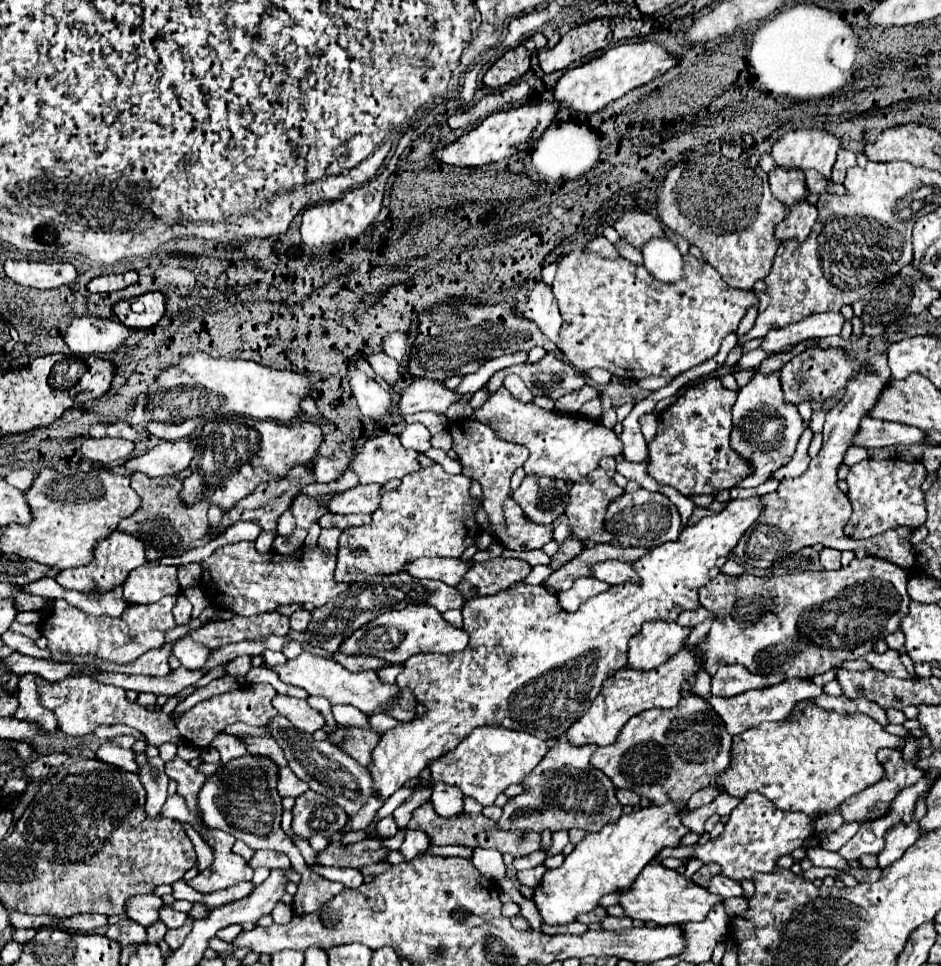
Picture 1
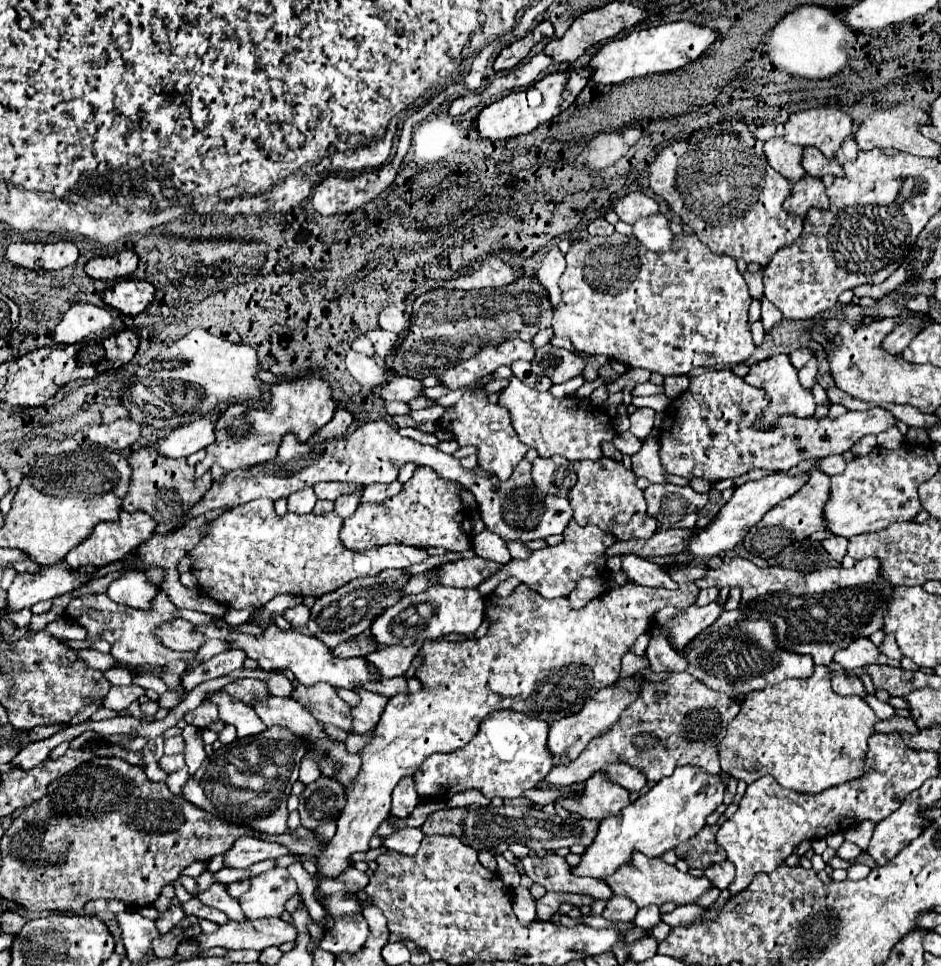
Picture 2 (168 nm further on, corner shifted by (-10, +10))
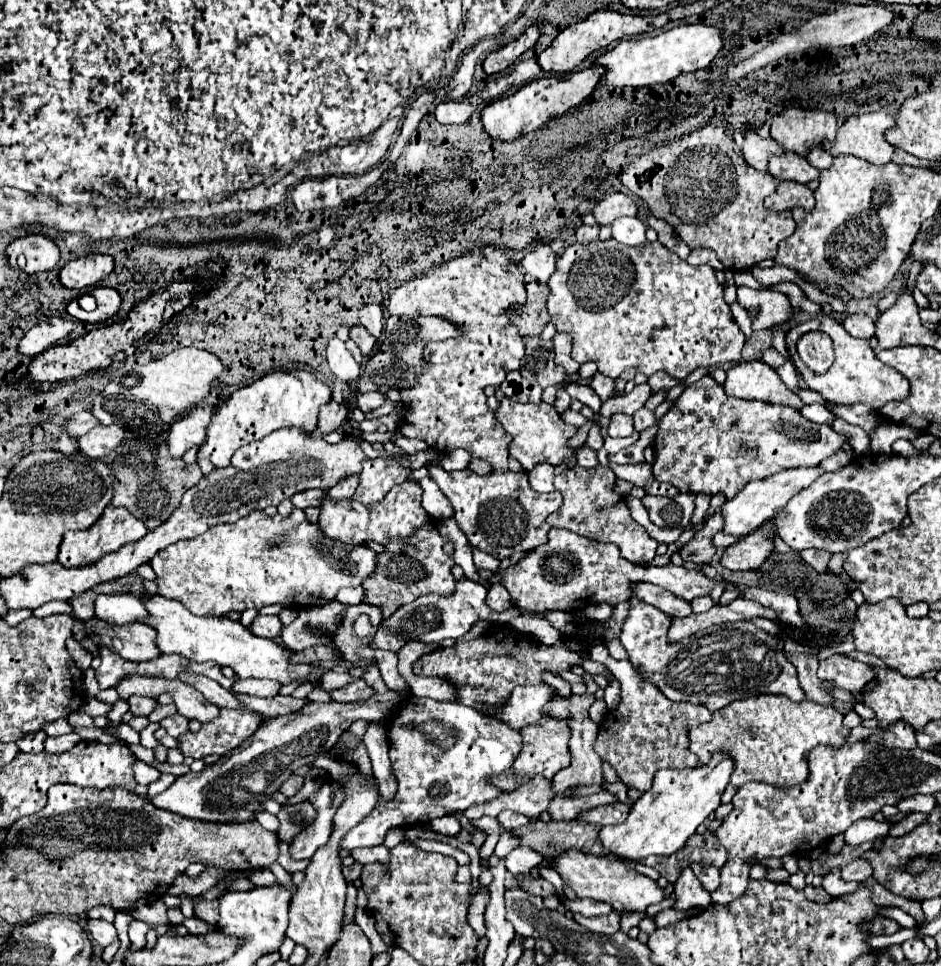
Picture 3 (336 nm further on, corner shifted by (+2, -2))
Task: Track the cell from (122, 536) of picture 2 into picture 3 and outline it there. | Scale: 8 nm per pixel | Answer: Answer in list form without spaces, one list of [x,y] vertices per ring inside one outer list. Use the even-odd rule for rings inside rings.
[[[108,505],[102,513],[102,517],[86,531],[70,531],[66,533],[66,537],[62,539],[62,547],[58,553],[58,561],[66,567],[82,567],[82,565],[90,565],[94,561],[98,561],[98,557],[104,557],[106,553],[112,553],[116,549],[120,549],[124,543],[130,541],[138,541],[146,535],[146,527],[140,519],[136,519],[128,509],[122,507],[112,507]]]

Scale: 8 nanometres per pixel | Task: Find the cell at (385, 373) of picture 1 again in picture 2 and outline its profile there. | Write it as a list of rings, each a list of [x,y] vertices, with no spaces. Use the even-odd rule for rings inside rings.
[[[382,329],[368,331],[366,337],[372,341],[376,353],[378,353],[382,359],[386,359],[386,357],[392,353],[392,349],[394,349],[394,345],[396,345],[396,341],[398,341],[398,335],[388,333],[388,331],[382,331]]]

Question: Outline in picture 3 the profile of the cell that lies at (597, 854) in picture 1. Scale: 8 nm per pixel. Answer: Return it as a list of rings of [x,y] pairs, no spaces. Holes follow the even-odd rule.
[[[716,751],[708,765],[694,769],[662,769],[654,775],[652,789],[632,805],[628,819],[622,825],[606,825],[600,831],[604,849],[628,859],[642,859],[650,855],[672,855],[680,851],[696,827],[720,805],[720,797],[730,783],[734,759],[728,753]]]

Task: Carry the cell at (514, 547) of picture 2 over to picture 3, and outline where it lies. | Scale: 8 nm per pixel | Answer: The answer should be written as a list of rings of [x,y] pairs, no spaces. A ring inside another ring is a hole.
[[[472,547],[472,557],[474,557],[474,565],[476,569],[488,569],[488,571],[496,571],[500,561],[496,557],[490,557],[488,553],[482,553],[480,549]]]

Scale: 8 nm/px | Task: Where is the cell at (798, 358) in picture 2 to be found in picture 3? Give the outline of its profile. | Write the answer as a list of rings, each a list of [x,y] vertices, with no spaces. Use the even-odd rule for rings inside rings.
[[[770,347],[770,349],[766,349],[764,353],[762,353],[762,361],[766,363],[766,365],[770,365],[770,367],[780,367],[784,361],[786,361],[786,357],[784,355],[780,355],[774,347]]]

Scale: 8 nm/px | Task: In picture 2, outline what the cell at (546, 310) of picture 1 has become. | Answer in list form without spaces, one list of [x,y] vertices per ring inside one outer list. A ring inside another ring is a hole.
[[[554,247],[552,251],[546,253],[546,257],[542,261],[542,267],[536,271],[536,279],[548,291],[548,297],[550,297],[550,303],[552,303],[554,309],[556,309],[556,305],[560,305],[560,297],[562,297],[558,281],[564,273],[564,267],[566,267],[564,255],[560,253],[558,247]]]

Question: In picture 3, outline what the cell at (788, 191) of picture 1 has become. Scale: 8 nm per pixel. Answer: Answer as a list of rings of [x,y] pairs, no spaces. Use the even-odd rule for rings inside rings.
[[[748,133],[742,145],[742,155],[746,163],[758,171],[768,171],[768,155],[782,155],[784,149],[774,139],[762,139],[756,133]]]

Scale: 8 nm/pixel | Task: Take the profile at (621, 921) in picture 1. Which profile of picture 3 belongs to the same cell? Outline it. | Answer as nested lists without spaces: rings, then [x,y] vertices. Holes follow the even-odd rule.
[[[610,913],[610,915],[602,915],[602,917],[582,917],[582,915],[574,915],[574,921],[578,921],[582,927],[590,929],[592,933],[602,933],[602,935],[612,935],[620,929],[620,915],[618,913]]]

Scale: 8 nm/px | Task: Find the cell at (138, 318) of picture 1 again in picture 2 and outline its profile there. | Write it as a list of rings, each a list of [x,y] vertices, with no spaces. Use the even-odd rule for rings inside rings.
[[[138,279],[118,281],[112,289],[106,289],[102,293],[104,303],[108,303],[114,309],[120,309],[124,315],[144,313],[146,307],[154,301],[154,297],[156,297],[154,285]]]

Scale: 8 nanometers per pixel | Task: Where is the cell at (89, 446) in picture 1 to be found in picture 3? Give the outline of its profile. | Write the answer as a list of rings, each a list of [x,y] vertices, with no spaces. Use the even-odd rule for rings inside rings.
[[[116,423],[114,425],[96,425],[86,435],[78,437],[78,445],[88,457],[102,459],[110,451],[114,451],[122,439],[124,439],[124,427],[120,427]]]

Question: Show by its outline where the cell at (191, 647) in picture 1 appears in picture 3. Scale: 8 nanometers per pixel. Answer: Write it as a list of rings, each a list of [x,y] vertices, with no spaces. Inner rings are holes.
[[[94,617],[86,623],[86,633],[96,645],[108,647],[128,661],[150,661],[154,657],[160,657],[160,651],[156,647],[156,631],[140,621],[134,625],[114,627]]]

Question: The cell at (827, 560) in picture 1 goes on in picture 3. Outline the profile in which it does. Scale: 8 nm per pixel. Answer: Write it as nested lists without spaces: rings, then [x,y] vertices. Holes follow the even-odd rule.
[[[804,549],[804,551],[800,551],[800,557],[802,557],[812,569],[816,569],[818,573],[824,573],[832,555],[830,555],[828,551],[820,551],[820,549]]]

